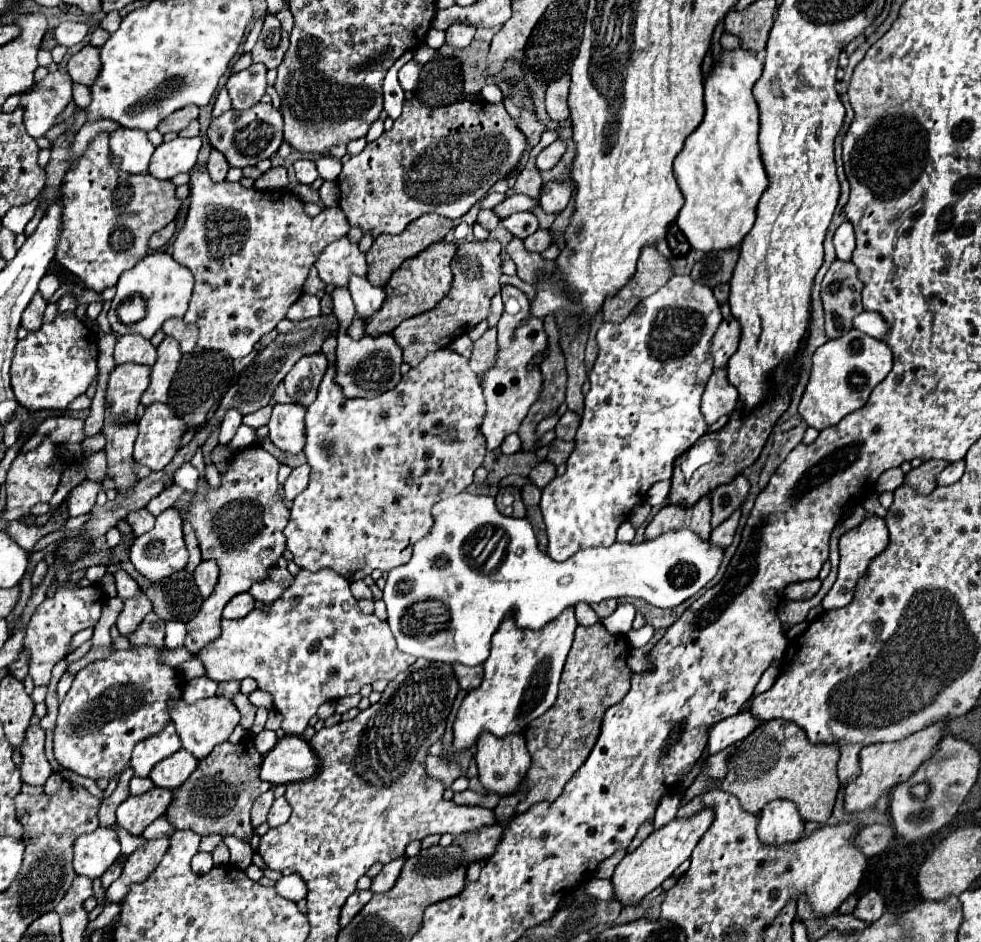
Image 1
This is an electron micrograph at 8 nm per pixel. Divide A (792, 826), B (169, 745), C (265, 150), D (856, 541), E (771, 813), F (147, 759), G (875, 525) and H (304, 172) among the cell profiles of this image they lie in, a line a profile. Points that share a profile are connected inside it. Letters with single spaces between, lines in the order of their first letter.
A E
B F
C
D G
H

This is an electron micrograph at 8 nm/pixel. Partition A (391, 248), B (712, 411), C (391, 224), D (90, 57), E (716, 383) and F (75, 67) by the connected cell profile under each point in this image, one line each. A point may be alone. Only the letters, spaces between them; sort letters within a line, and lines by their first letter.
A
B E
C
D F

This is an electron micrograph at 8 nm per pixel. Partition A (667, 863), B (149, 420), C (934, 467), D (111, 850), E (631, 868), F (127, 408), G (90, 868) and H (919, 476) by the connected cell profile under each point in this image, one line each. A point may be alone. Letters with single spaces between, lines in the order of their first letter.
A E
B
C H
D G
F

